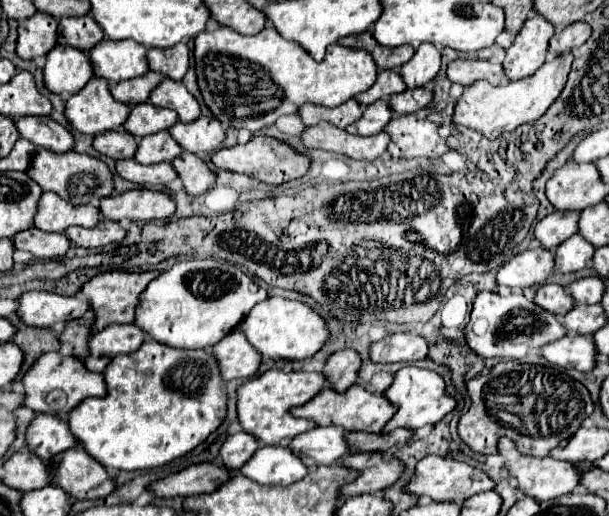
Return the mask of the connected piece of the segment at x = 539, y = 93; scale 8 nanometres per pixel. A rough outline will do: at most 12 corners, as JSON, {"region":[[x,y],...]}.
{"region":[[573,54],[529,78],[467,86],[453,122],[493,140],[539,120],[561,94]]}

